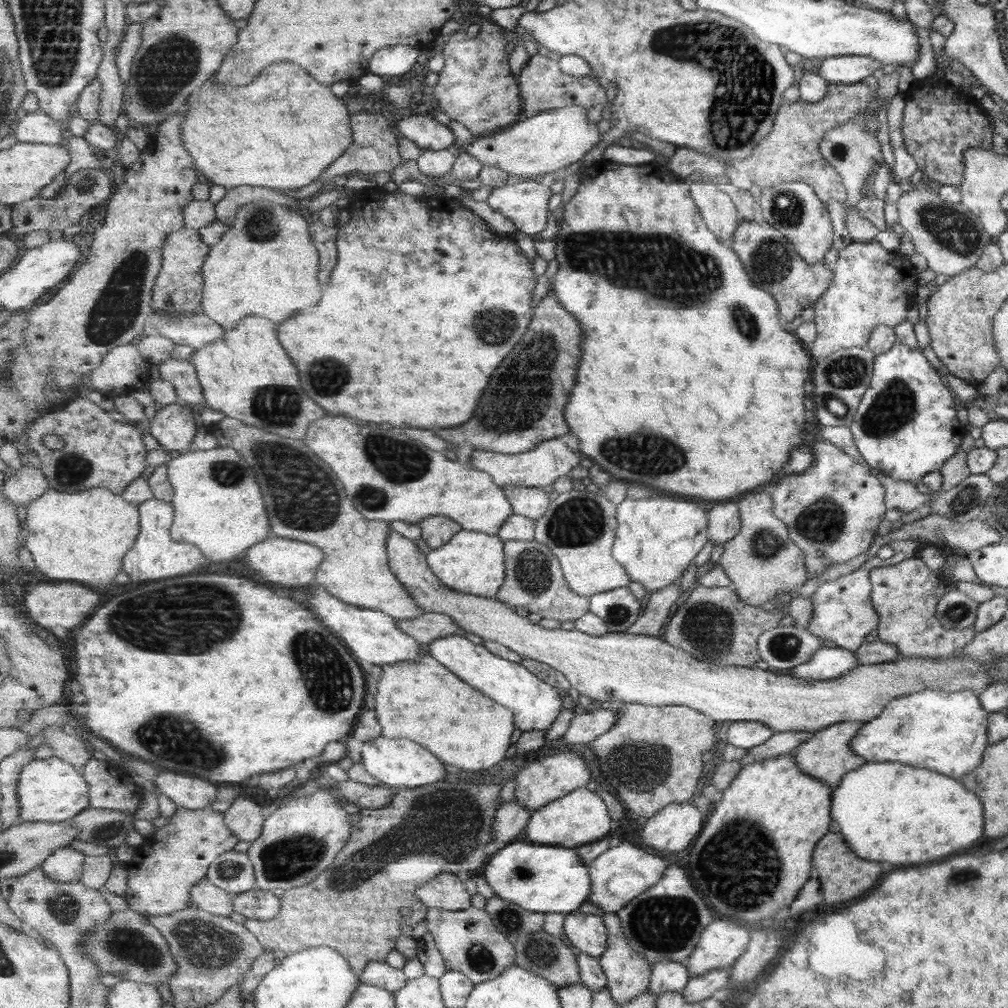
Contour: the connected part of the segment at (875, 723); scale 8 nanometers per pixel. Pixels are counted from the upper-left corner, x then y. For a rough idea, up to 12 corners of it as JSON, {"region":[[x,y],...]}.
{"region":[[970,690],[891,699],[851,737],[865,762],[958,779],[987,747]]}

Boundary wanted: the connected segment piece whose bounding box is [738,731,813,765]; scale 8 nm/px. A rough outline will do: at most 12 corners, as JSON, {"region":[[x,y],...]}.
{"region":[[813,732],[772,733],[765,743],[746,749],[743,765],[788,754]]}

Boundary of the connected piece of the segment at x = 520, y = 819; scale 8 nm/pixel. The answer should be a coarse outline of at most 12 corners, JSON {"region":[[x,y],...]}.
{"region":[[518,800],[502,803],[492,828],[507,844],[530,823],[530,810]]}

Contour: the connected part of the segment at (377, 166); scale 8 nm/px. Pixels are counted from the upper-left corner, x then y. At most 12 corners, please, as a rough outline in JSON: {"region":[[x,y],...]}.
{"region":[[386,114],[350,116],[353,145],[321,176],[371,178],[401,166]]}

